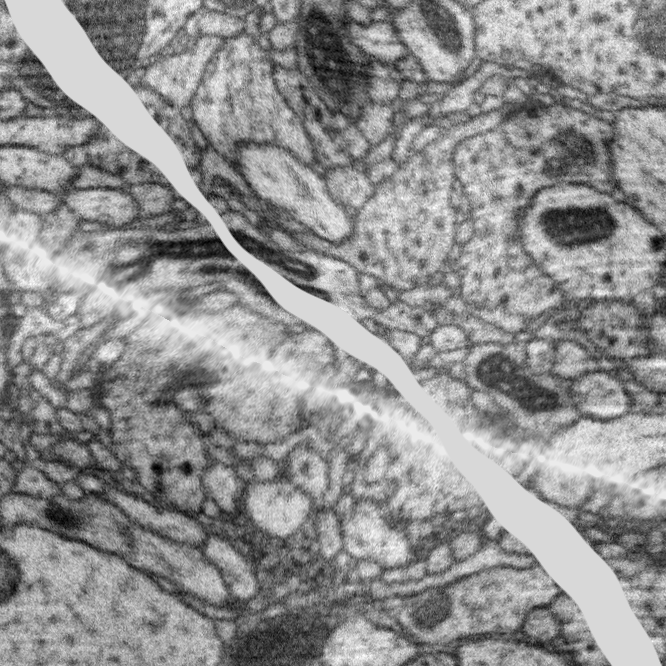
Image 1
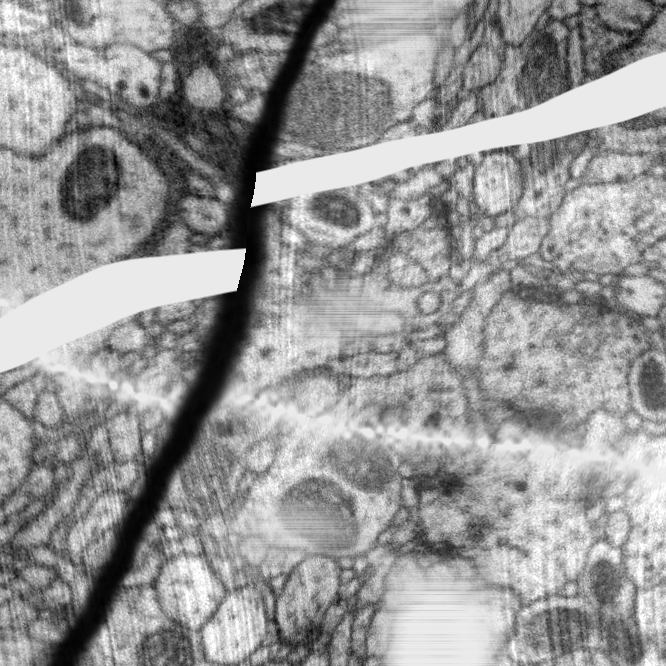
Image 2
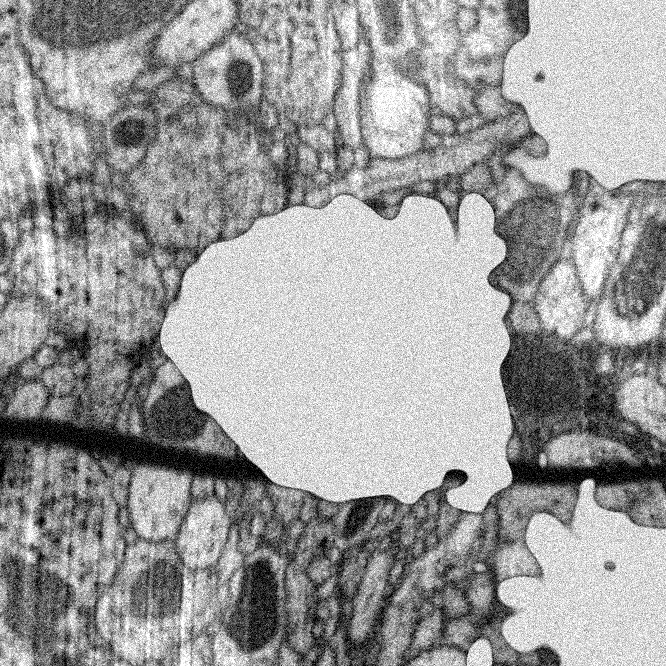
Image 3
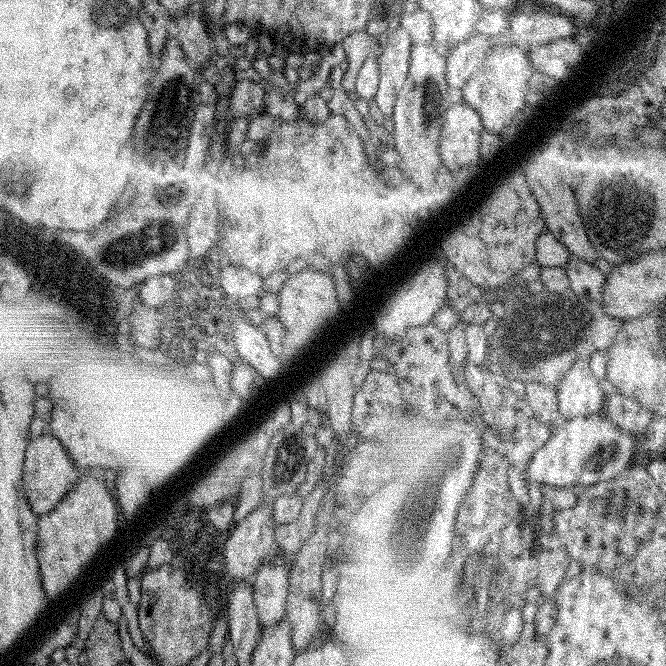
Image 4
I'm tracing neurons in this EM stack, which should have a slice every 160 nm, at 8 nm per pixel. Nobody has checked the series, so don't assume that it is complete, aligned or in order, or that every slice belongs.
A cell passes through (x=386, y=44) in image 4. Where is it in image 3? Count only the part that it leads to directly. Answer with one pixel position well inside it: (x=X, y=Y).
(x=246, y=643)

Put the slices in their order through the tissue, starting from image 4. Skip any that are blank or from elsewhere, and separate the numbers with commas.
4, 1, 3, 2

